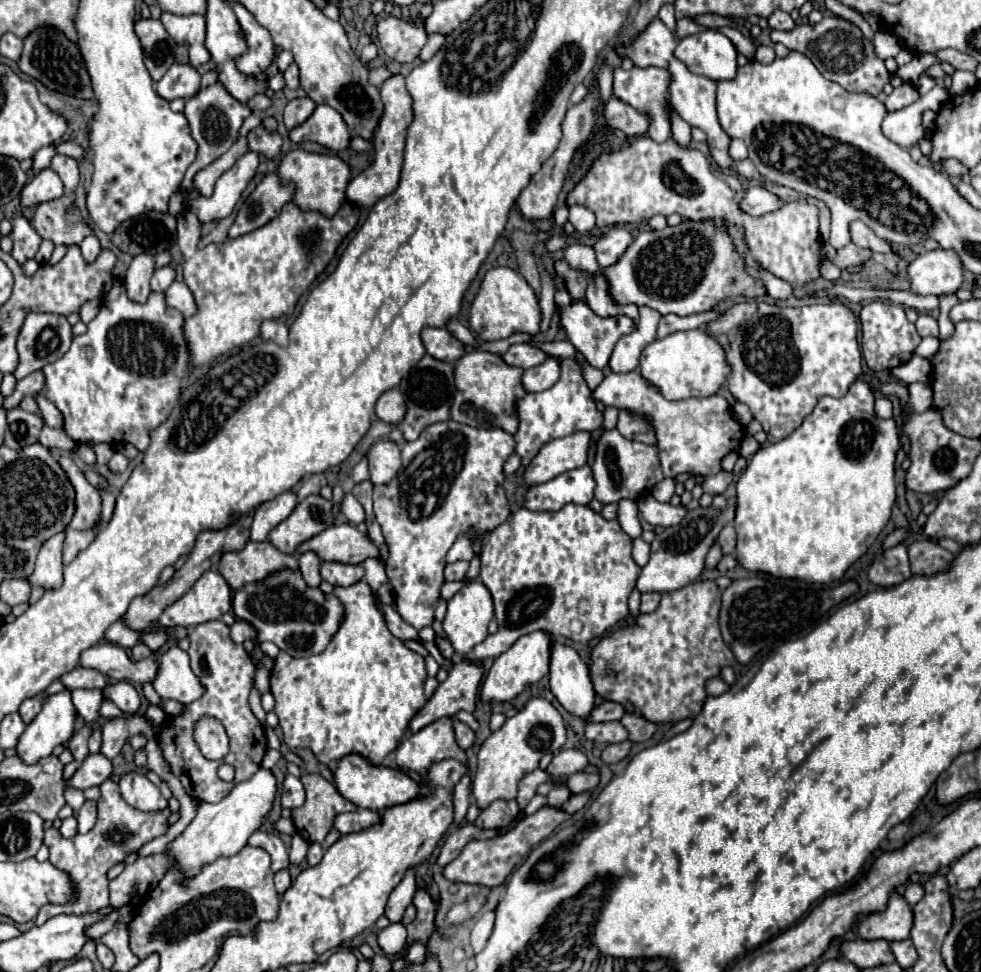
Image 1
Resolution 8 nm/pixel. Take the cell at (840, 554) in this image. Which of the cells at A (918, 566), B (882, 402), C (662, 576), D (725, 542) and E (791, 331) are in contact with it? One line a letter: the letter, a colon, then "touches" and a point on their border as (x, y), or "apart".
A: apart
B: touches (875, 410)
C: touches (735, 511)
D: touches (736, 536)
E: touches (815, 406)

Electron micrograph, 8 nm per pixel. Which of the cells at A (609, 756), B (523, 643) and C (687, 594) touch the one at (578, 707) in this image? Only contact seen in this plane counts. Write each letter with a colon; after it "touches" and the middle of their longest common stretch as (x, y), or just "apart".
A: apart
B: touches (550, 657)
C: touches (590, 679)

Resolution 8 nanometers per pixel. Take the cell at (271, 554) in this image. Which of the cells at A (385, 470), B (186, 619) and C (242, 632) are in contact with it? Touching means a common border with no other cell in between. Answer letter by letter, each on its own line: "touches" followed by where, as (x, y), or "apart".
A: apart
B: touches (224, 579)
C: apart

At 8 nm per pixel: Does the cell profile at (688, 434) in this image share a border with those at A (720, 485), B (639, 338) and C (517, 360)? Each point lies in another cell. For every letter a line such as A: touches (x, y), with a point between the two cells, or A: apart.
A: touches (714, 474)
B: touches (621, 372)
C: apart

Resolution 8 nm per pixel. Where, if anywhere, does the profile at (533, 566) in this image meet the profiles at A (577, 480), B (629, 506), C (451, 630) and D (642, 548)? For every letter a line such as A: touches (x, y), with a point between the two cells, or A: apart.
A: touches (554, 511)
B: touches (623, 529)
C: touches (490, 594)
D: touches (632, 557)

